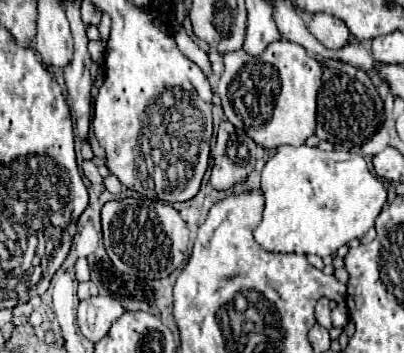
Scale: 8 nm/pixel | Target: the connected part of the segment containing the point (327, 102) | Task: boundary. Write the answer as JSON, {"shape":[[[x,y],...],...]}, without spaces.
{"shape":[[[321,60],[323,84],[317,94],[317,130],[321,140],[327,140],[335,150],[359,152],[359,148],[373,138],[383,124],[383,102],[377,88],[365,70],[345,64],[341,60]]]}

